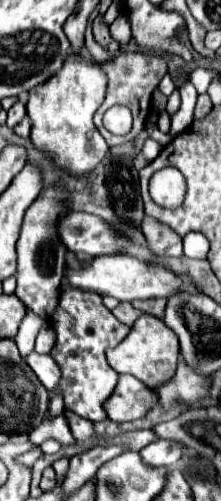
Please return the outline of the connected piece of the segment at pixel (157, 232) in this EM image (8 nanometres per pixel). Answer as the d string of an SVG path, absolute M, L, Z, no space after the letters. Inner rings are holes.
M145 216L141 222L141 230L147 238L149 248L157 256L183 256L181 236L177 232L173 232L169 226L161 224L159 220L155 220L151 216Z

